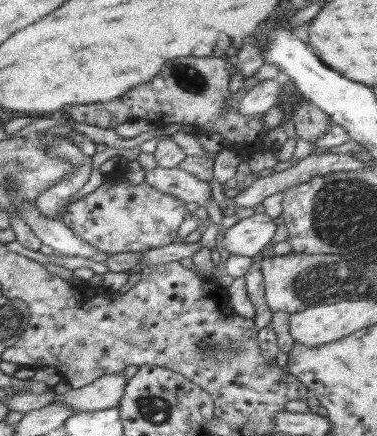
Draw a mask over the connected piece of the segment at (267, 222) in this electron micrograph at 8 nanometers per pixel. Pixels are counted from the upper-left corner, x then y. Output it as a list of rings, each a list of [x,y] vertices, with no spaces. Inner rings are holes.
[[[255,213],[223,231],[220,240],[231,254],[253,257],[272,243],[277,225],[277,220],[266,213]]]

